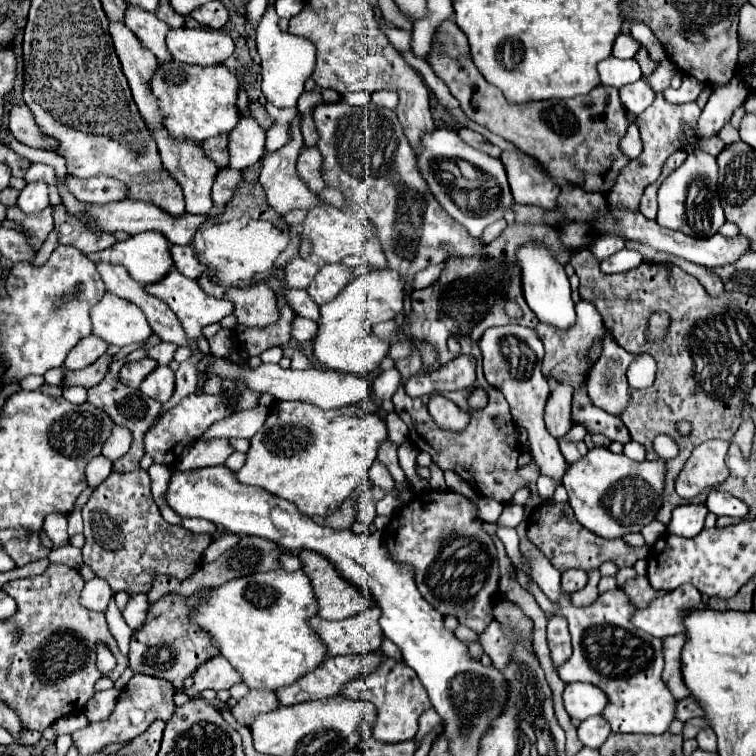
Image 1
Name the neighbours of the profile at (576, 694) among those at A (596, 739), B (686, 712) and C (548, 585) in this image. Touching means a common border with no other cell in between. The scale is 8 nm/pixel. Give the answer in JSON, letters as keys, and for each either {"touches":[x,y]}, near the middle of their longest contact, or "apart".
{"A":{"touches":[590,717]},"B":"apart","C":{"touches":[597,687]}}

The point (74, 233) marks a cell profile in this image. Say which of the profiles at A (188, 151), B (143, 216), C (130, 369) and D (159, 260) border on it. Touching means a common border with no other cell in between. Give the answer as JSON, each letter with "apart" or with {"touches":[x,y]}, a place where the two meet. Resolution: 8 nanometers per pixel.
{"A":"apart","B":{"touches":[90,216]},"C":"apart","D":{"touches":[103,249]}}

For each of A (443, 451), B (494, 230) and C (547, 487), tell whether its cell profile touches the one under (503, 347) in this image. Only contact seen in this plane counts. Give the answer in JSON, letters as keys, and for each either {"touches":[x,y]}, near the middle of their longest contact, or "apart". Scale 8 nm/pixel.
{"A":{"touches":[505,400]},"B":"apart","C":{"touches":[551,477]}}

